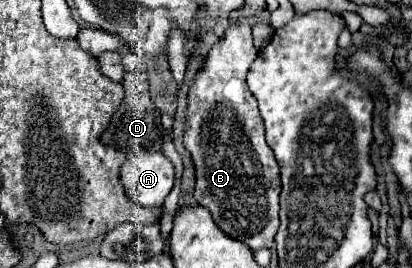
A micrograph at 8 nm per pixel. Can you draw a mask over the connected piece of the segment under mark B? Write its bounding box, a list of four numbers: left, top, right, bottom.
[183,23,281,251]

